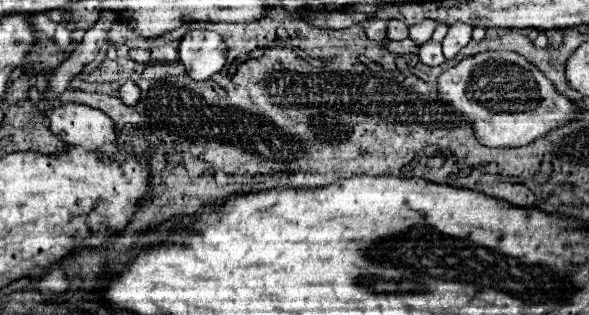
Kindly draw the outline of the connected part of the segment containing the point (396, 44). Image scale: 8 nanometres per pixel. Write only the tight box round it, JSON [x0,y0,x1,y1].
[384,38,418,54]

